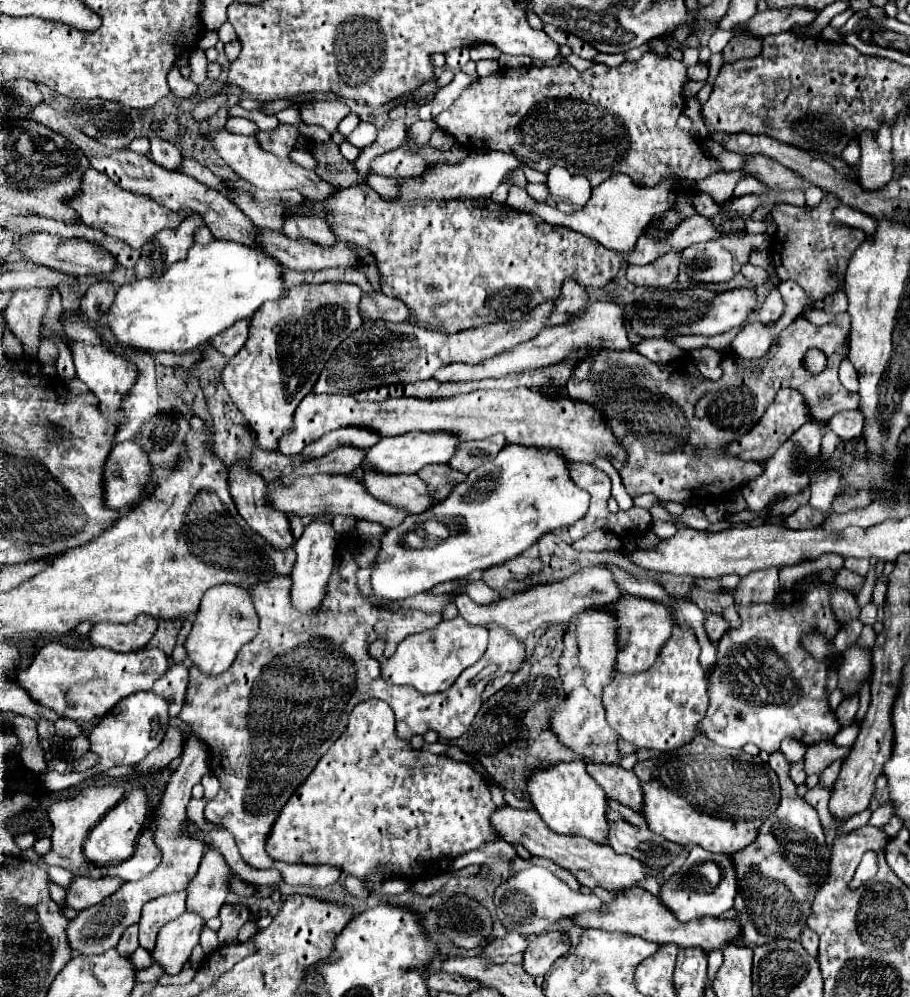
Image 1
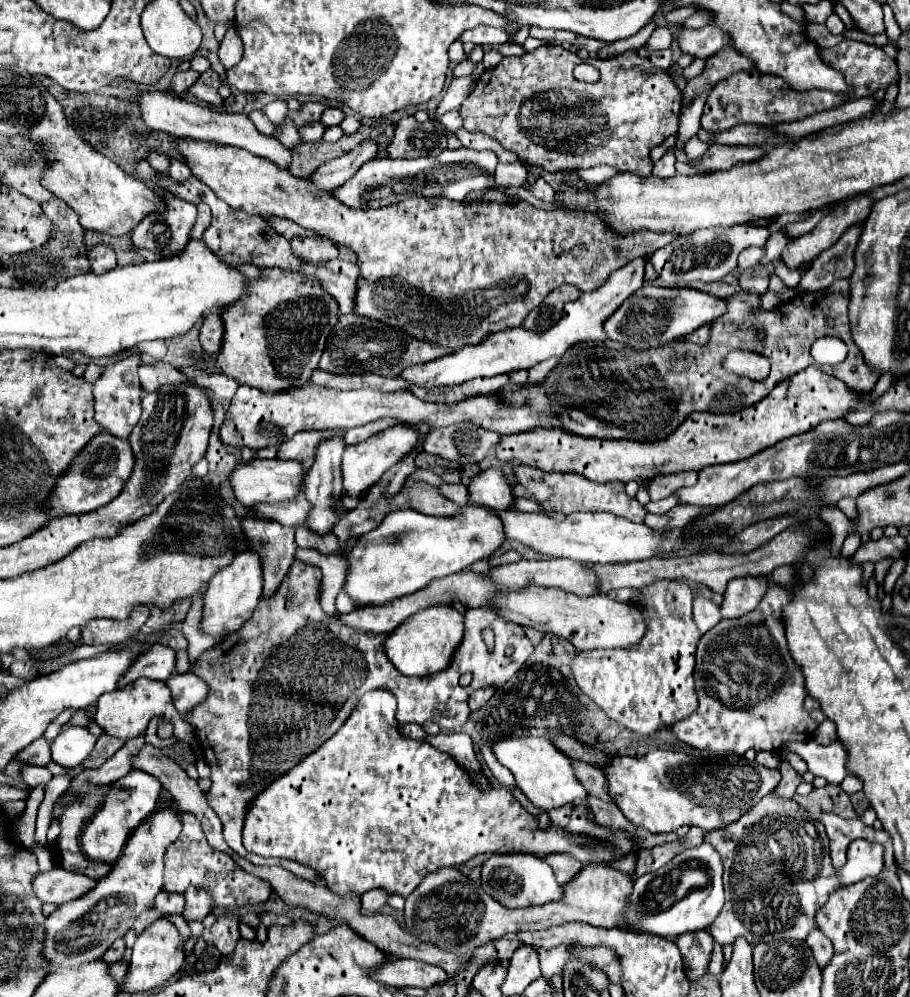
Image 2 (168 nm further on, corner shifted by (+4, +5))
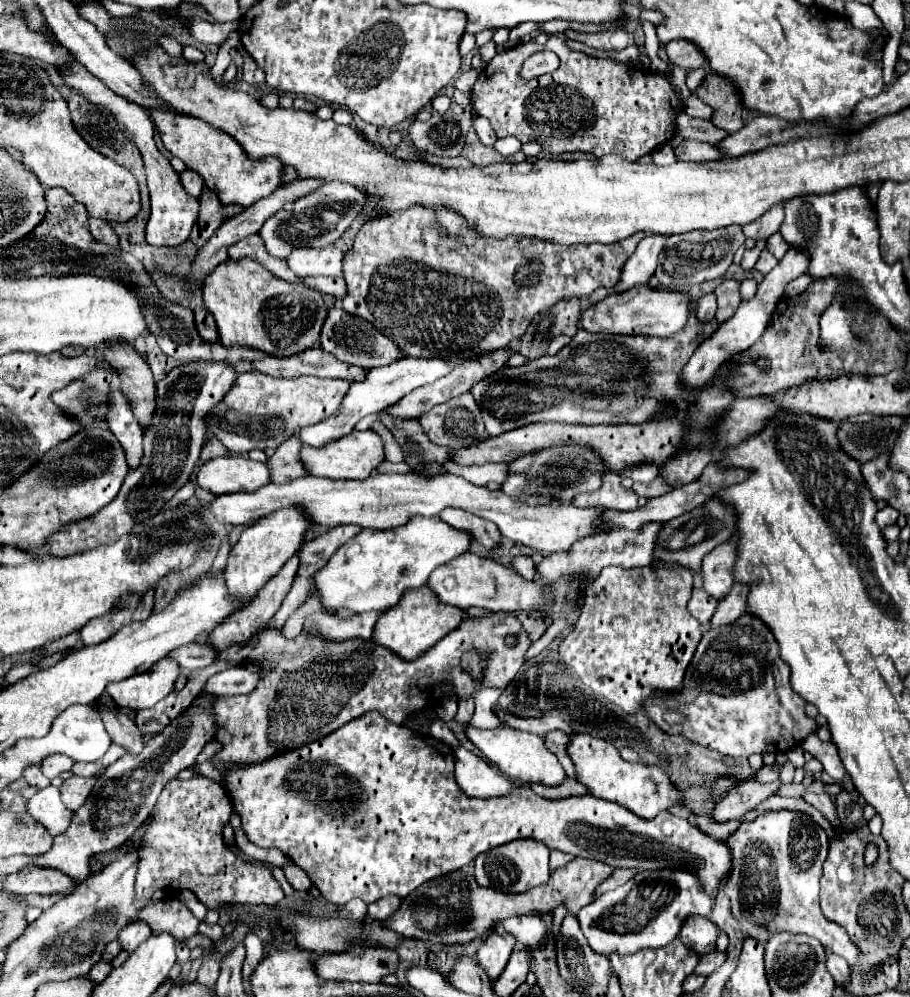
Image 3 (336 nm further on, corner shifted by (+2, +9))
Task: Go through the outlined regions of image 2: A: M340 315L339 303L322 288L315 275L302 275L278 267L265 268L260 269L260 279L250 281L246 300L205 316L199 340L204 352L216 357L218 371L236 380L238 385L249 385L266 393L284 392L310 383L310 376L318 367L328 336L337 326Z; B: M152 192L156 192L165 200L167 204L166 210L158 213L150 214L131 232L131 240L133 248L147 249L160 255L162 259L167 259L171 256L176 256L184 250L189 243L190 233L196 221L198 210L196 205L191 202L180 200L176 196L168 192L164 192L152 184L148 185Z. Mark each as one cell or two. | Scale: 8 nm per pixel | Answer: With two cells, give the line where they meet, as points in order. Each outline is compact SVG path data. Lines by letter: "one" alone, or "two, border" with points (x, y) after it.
A: two, border (220, 312), (223, 334), (216, 356)
B: one

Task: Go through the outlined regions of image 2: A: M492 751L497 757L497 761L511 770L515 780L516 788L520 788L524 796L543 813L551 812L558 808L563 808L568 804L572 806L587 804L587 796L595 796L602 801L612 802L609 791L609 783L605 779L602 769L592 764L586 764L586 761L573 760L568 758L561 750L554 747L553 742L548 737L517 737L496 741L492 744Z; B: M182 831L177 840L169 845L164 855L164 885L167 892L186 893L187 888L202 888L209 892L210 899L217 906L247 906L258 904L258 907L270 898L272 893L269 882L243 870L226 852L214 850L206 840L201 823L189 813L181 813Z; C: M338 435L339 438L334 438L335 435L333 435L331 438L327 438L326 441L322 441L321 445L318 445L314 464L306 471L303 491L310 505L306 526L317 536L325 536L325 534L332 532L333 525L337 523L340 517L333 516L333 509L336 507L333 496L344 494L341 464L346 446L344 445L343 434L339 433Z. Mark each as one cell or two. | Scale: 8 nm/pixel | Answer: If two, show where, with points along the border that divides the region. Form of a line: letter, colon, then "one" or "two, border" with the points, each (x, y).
A: two, border (571, 759), (574, 773), (588, 794)
B: one
C: one

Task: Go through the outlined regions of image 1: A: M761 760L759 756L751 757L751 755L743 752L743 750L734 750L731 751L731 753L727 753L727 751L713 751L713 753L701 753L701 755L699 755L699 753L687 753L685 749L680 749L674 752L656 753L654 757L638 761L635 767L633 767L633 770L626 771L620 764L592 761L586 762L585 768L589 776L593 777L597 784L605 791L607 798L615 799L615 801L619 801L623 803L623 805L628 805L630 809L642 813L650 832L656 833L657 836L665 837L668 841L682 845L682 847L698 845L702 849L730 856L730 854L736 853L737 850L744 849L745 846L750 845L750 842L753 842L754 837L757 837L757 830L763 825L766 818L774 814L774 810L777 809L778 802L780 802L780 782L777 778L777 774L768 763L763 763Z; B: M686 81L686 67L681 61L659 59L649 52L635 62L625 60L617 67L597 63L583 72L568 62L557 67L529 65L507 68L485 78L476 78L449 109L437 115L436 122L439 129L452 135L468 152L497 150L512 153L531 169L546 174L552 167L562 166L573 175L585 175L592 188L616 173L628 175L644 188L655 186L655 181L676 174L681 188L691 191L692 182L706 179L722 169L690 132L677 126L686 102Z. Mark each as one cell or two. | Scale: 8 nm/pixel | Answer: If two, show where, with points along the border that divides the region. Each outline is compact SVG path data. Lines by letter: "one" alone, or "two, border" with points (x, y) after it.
A: two, border (633, 770), (637, 776), (642, 793), (642, 812)
B: one

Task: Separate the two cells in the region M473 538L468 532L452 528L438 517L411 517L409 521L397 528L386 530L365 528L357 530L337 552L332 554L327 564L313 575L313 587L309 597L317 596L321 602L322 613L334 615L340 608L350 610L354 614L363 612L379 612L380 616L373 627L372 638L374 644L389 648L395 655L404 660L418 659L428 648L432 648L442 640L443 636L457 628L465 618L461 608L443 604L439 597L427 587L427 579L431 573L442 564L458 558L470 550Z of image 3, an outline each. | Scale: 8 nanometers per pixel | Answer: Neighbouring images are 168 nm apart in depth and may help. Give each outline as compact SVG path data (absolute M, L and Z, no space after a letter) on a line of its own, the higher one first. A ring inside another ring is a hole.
M415 516L402 526L386 530L359 529L314 573L309 597L317 596L322 613L327 615L334 615L340 608L354 614L383 613L394 608L405 591L425 586L439 566L469 551L472 541L468 532L452 528L438 517Z
M425 585L422 588L405 591L402 600L399 600L394 608L380 613L370 640L373 640L374 644L389 648L404 660L415 660L427 653L428 648L438 644L443 636L457 628L464 618L465 614L461 608L443 604L435 592Z

